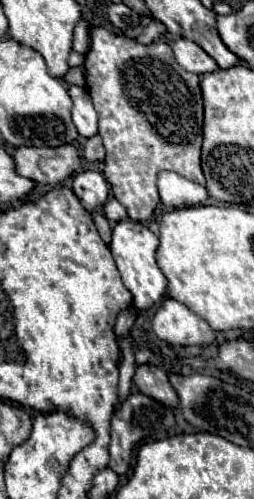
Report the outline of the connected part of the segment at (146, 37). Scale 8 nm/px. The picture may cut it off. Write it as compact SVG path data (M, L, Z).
M153 19L143 31L141 31L141 35L137 37L137 41L139 43L145 43L145 45L149 45L149 43L153 43L153 41L157 41L161 35L165 35L167 33L167 27L161 23L161 21L157 21L157 19Z

